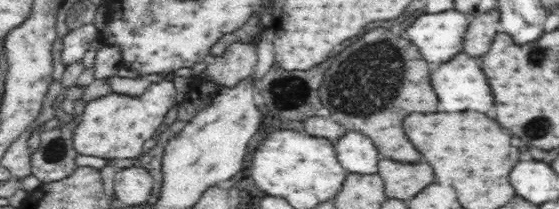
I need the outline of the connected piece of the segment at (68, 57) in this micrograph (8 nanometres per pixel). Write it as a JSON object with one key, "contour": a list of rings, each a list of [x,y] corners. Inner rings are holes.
{"contour":[[[94,22],[81,26],[63,37],[61,59],[65,68],[81,60],[90,49],[91,43],[99,39],[100,32]]]}

